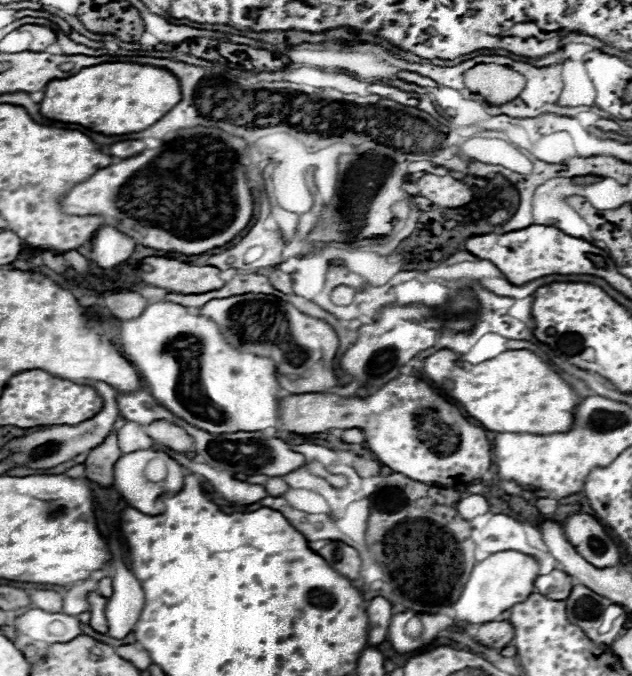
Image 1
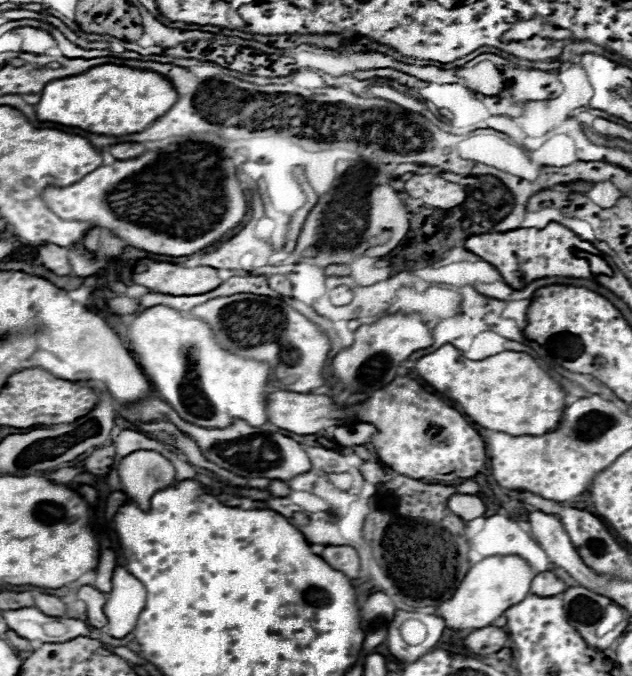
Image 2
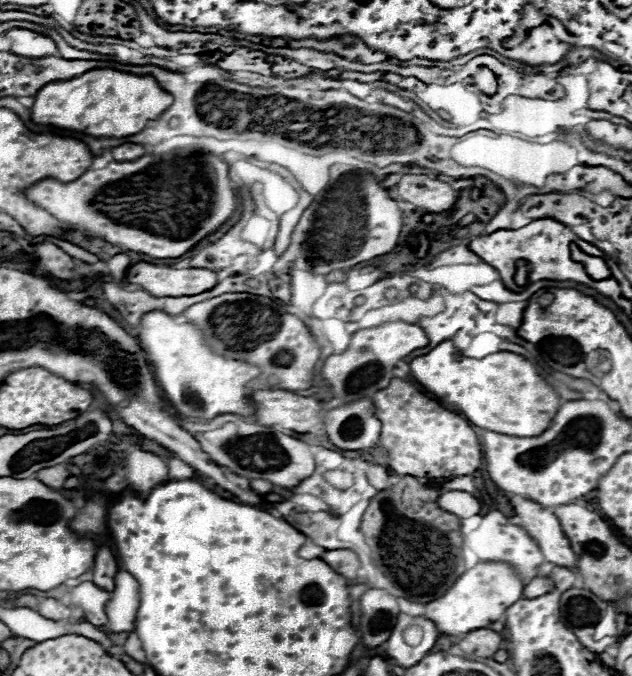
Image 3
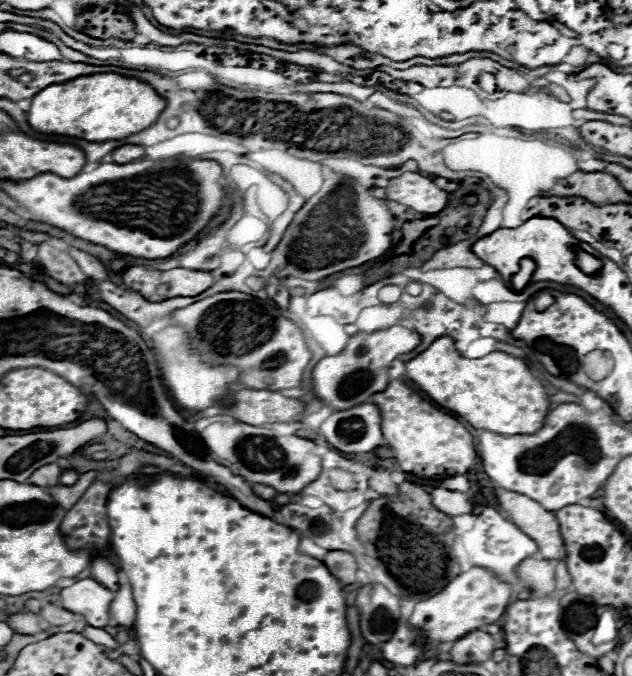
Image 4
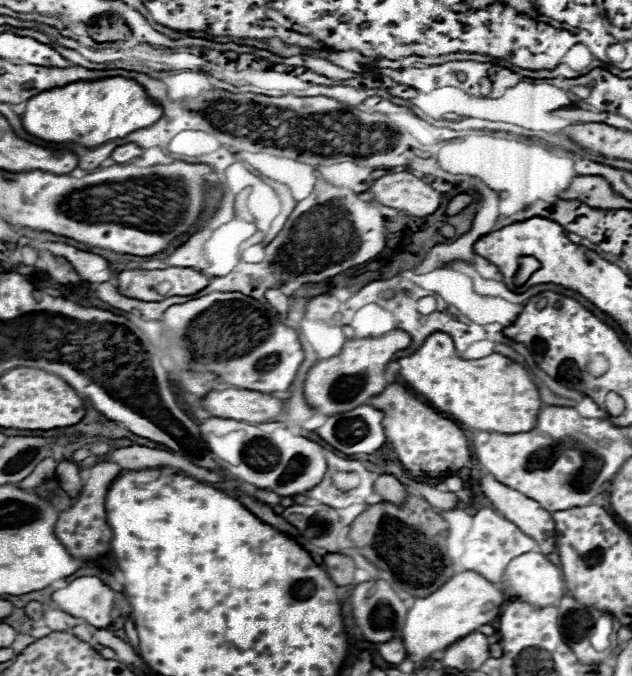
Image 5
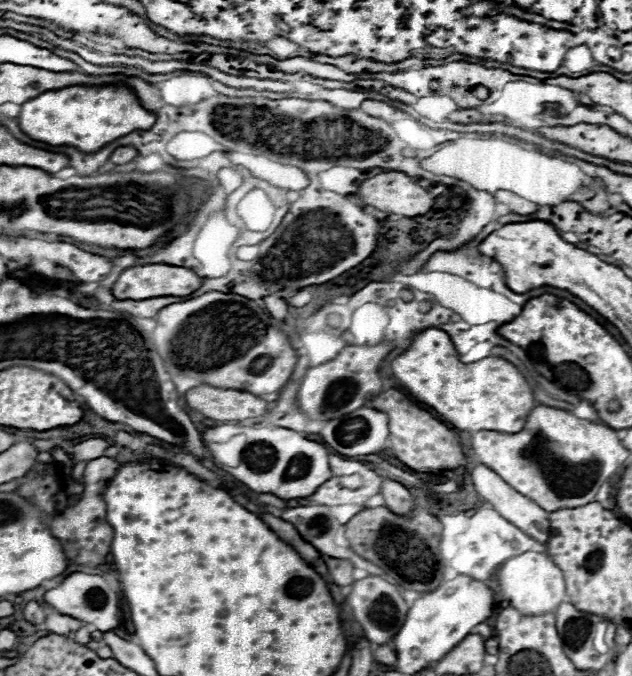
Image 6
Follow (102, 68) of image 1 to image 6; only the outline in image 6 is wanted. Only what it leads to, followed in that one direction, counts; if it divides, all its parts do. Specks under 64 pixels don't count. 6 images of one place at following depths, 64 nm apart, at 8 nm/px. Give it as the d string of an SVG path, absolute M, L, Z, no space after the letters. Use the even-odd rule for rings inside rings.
M68 86L62 90L48 90L28 102L22 104L18 114L20 130L32 140L50 144L50 146L74 146L84 154L98 152L106 144L134 132L134 130L150 130L156 122L156 114L144 110L136 100L134 92L124 86Z

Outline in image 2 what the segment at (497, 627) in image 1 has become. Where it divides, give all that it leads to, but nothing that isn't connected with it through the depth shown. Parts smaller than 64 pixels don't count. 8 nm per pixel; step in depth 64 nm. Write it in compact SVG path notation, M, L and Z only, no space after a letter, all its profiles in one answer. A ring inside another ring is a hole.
M484 626L480 630L474 630L470 632L462 646L464 650L468 650L470 654L476 654L476 656L488 656L488 654L494 654L498 650L502 650L508 642L508 632L504 628L496 628L496 626Z

